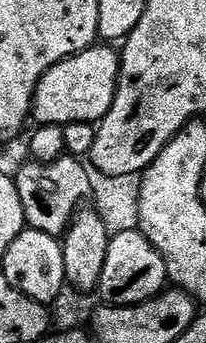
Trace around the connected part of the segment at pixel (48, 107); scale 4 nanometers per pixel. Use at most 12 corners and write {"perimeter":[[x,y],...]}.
{"perimeter":[[97,43],[47,69],[40,125],[100,122],[120,53]]}

